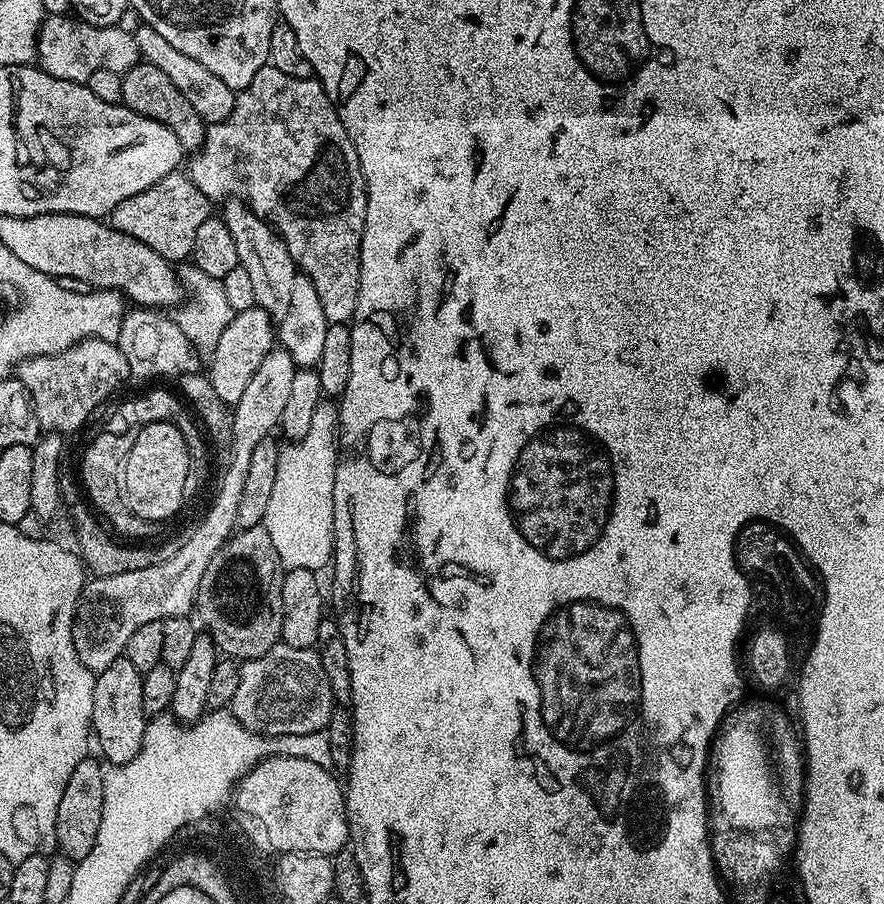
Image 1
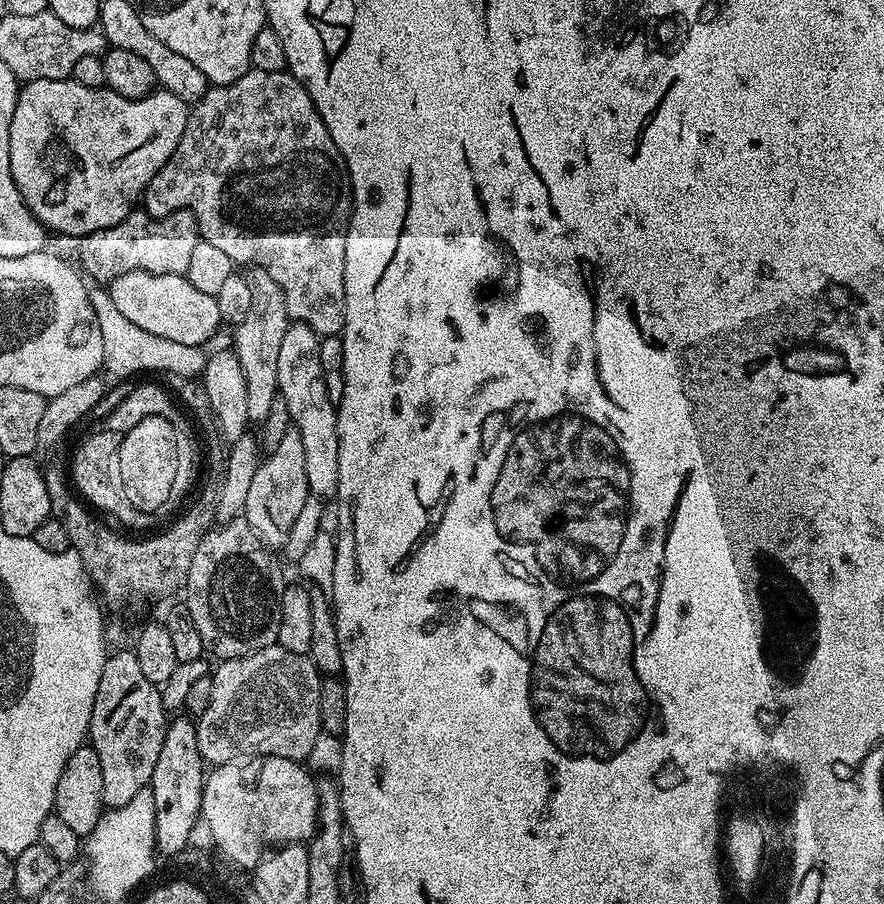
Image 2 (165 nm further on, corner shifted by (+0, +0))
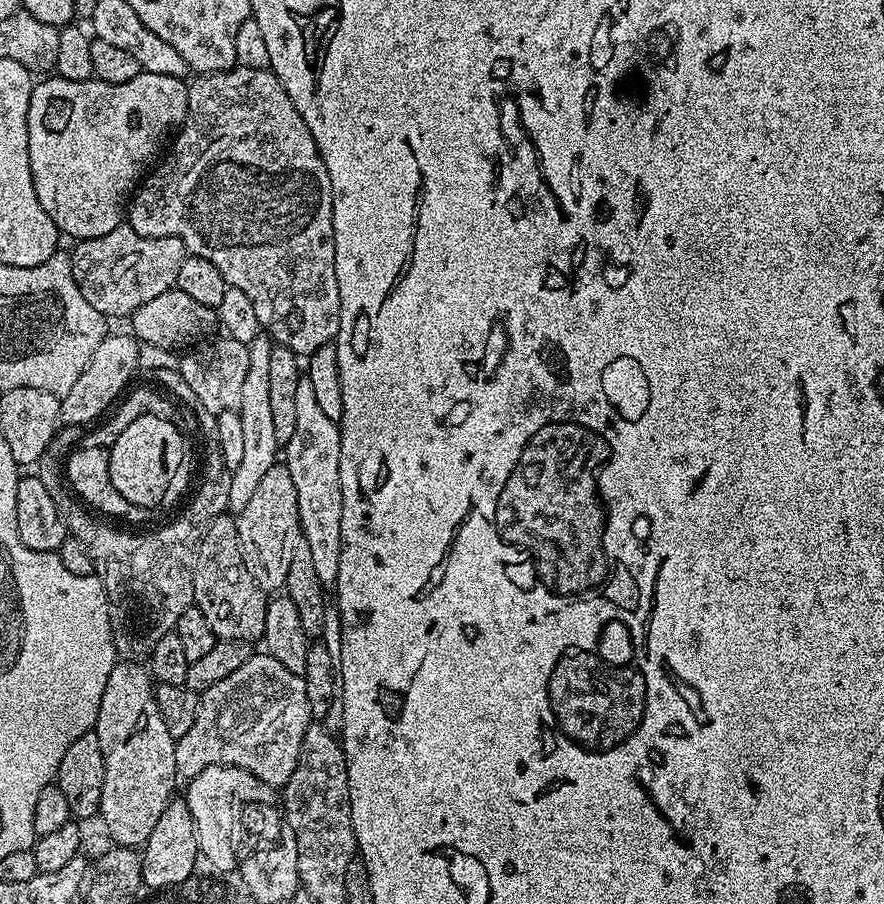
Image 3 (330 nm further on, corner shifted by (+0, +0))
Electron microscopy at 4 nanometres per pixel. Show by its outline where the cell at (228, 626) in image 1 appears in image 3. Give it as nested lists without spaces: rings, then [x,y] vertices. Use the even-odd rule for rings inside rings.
[[[231,515],[216,516],[205,528],[208,540],[204,540],[204,550],[196,559],[194,570],[194,606],[202,610],[202,618],[214,630],[217,640],[235,640],[237,642],[259,641],[266,630],[266,606],[269,597],[263,588],[257,586],[250,570],[244,565],[244,555],[240,553],[240,540],[235,519]]]

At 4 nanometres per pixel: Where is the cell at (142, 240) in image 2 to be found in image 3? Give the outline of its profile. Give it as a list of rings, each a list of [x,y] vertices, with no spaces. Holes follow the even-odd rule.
[[[121,222],[114,230],[110,230],[110,234],[102,234],[102,238],[82,240],[75,247],[76,249],[71,249],[70,259],[78,290],[82,290],[82,298],[86,298],[86,302],[90,302],[90,306],[94,306],[94,310],[101,312],[105,318],[131,317],[139,307],[146,306],[160,294],[175,289],[178,269],[186,255],[184,243],[178,238],[146,238],[135,232],[126,222]]]

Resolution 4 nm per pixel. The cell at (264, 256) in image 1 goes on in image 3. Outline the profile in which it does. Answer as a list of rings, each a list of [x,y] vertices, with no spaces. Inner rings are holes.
[[[261,334],[248,345],[250,370],[246,370],[246,382],[242,382],[242,398],[240,399],[239,413],[242,418],[244,432],[242,458],[238,466],[231,469],[229,509],[239,514],[246,510],[250,497],[256,493],[258,485],[270,466],[278,463],[278,453],[282,445],[278,438],[274,438],[274,421],[270,410],[270,354],[274,344],[267,335]]]

